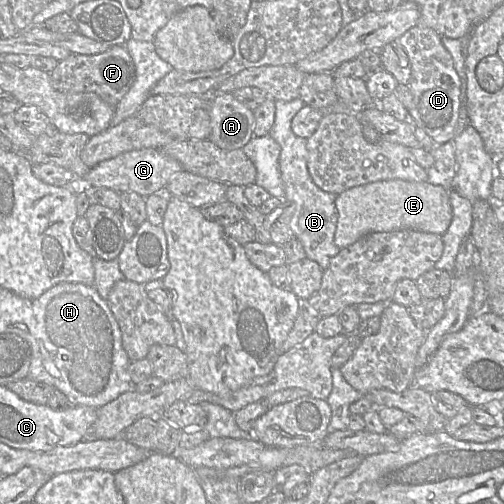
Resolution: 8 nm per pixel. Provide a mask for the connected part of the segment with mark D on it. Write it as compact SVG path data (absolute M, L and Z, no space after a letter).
M416 25L397 41L406 51L411 66L408 87L413 95L413 104L408 110L410 115L436 145L453 141L460 112L461 80L442 37L431 28Z

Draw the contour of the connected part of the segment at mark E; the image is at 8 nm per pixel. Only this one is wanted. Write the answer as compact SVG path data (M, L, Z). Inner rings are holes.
M400 179L377 181L350 188L336 196L338 212L334 242L346 248L363 236L374 232L417 230L443 235L452 221L449 192L442 186Z

